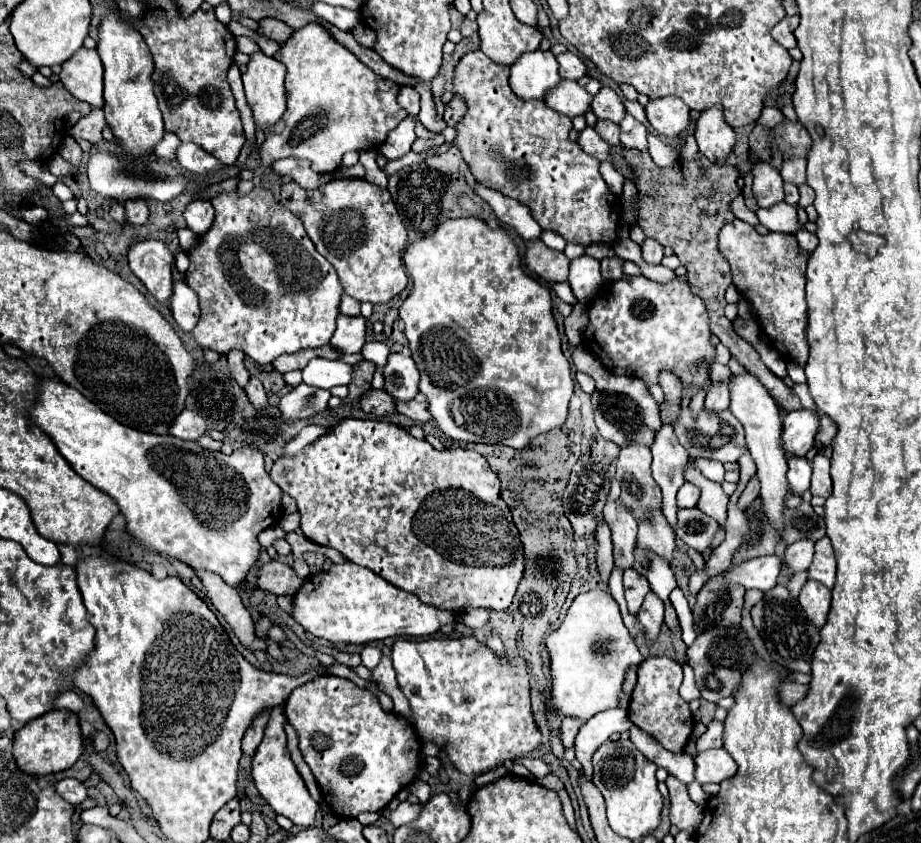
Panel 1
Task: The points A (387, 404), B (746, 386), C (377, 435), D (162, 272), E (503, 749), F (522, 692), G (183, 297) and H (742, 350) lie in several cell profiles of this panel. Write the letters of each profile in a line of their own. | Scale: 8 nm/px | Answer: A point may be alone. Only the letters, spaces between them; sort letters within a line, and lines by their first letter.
A
B
C
D
E F
G
H

